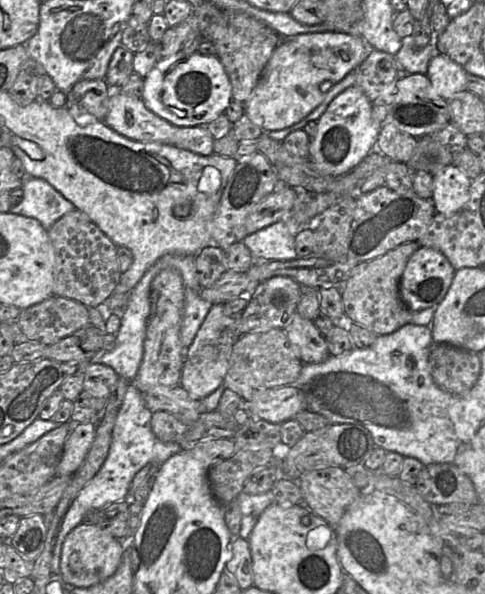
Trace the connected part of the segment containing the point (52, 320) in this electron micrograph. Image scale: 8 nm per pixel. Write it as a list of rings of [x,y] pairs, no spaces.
[[[52,295],[23,309],[16,322],[29,341],[52,345],[90,325],[89,308],[75,300]]]

